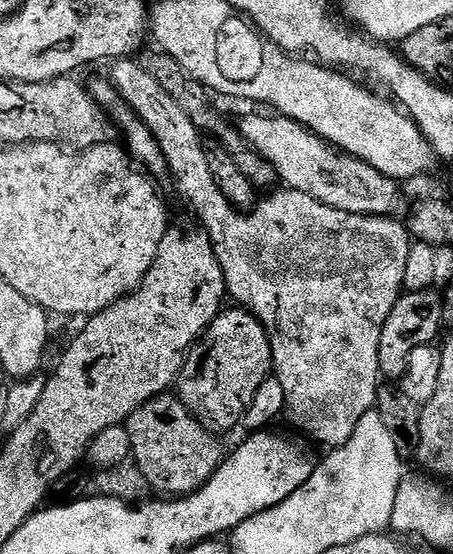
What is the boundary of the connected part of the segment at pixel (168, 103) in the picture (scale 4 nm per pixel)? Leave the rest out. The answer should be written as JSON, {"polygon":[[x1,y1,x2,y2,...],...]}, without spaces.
{"polygon":[[136,58,116,60,112,67,111,82,113,87,116,88,118,95,124,99,125,104,144,121,147,129,151,129,151,133,157,139,157,144,161,146,168,174,170,176,173,174,177,178,178,189,189,198,190,205,197,210,197,215,201,218,202,223,200,223,200,226,212,241,213,247,217,251,217,259,220,260,221,268,225,273,225,290,228,298,234,299,237,302,234,304,240,305,244,310,252,311,253,316,264,325,265,331,269,335,271,353,273,354,272,374,279,381,279,385,283,385,287,419,289,415,290,421,299,430,306,431,317,443,326,443,326,448,332,449,343,446,355,433,359,421,363,421,363,417,368,411,374,410,377,405,377,389,379,380,382,378,381,366,379,365,379,337,383,333,383,325,387,321,387,317,391,317,391,309,403,294,403,272,407,269,407,255,411,246,408,226,393,217,343,213,339,209,331,209,327,205,315,201,315,197,288,189,277,189,266,194,269,196,266,199,264,196,253,211,250,211,249,214,242,214,220,192,219,186,215,183,215,177,211,175,211,170,208,168,207,153,204,152,206,140,203,138,202,132,198,131,197,126,191,121,191,117,187,117,187,113,183,113,183,109,179,109,175,97,171,97,171,93,167,93,167,89,163,89,163,85,159,85,159,81,155,81,155,77,151,77,151,73,147,73,144,62,138,61]]}

